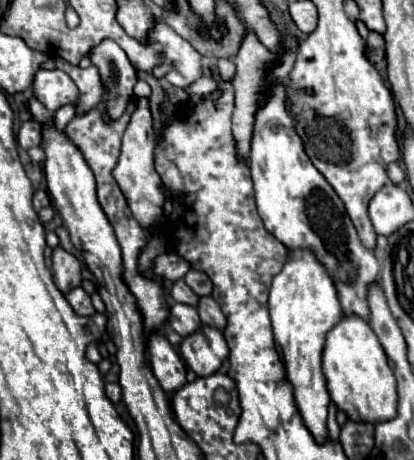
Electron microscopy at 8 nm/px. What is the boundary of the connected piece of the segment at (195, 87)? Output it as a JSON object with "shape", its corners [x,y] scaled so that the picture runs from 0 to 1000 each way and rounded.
{"shape":[[[500,157],[490,170],[481,170],[481,178],[466,178],[452,191],[457,204],[505,204],[514,196],[524,196],[524,174],[510,165],[510,157]]]}

